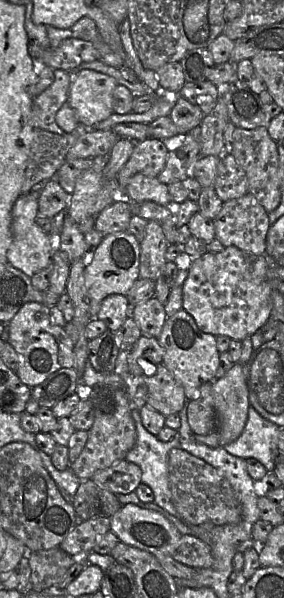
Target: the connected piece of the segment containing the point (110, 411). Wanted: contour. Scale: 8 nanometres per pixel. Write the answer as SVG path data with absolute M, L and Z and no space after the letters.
M78 377L78 388L76 392L81 397L81 400L88 398L91 401L94 409L94 422L92 427L88 430L88 440L85 447L78 458L70 464L69 468L76 474L78 478L80 478L80 480L87 480L91 479L96 471L110 467L114 463L126 459L127 453L136 444L137 433L135 421L131 415L132 405L129 402L125 388L103 383L94 385L91 388L81 384Z

